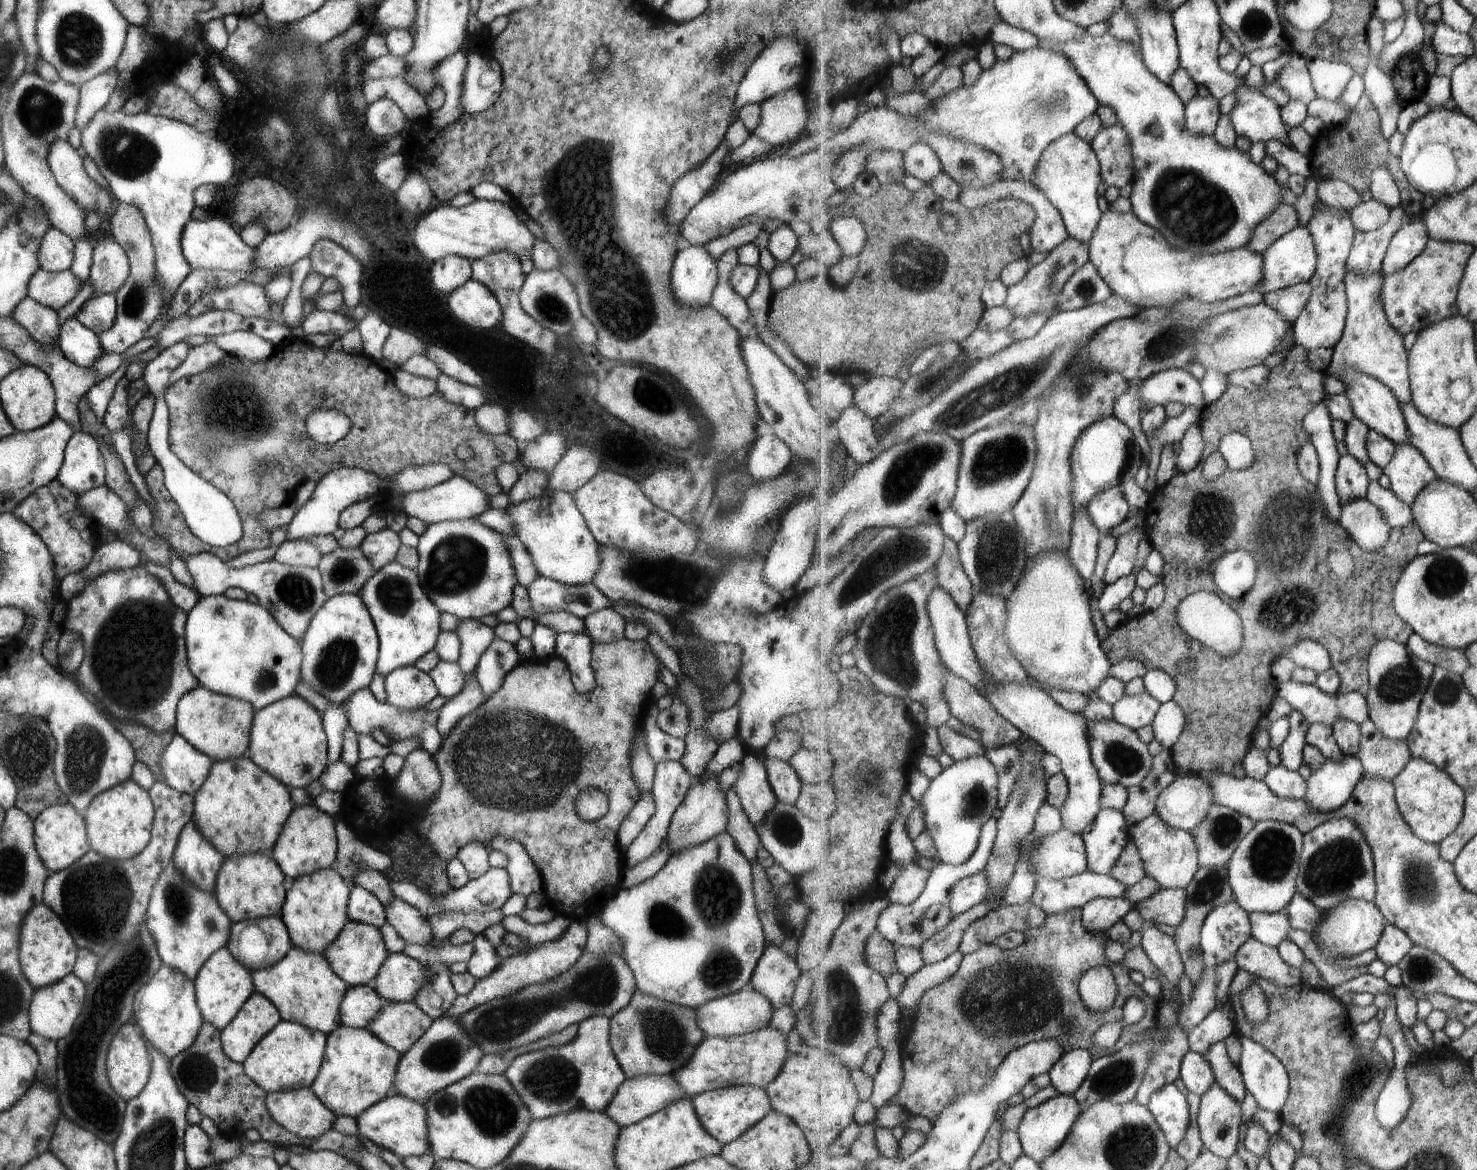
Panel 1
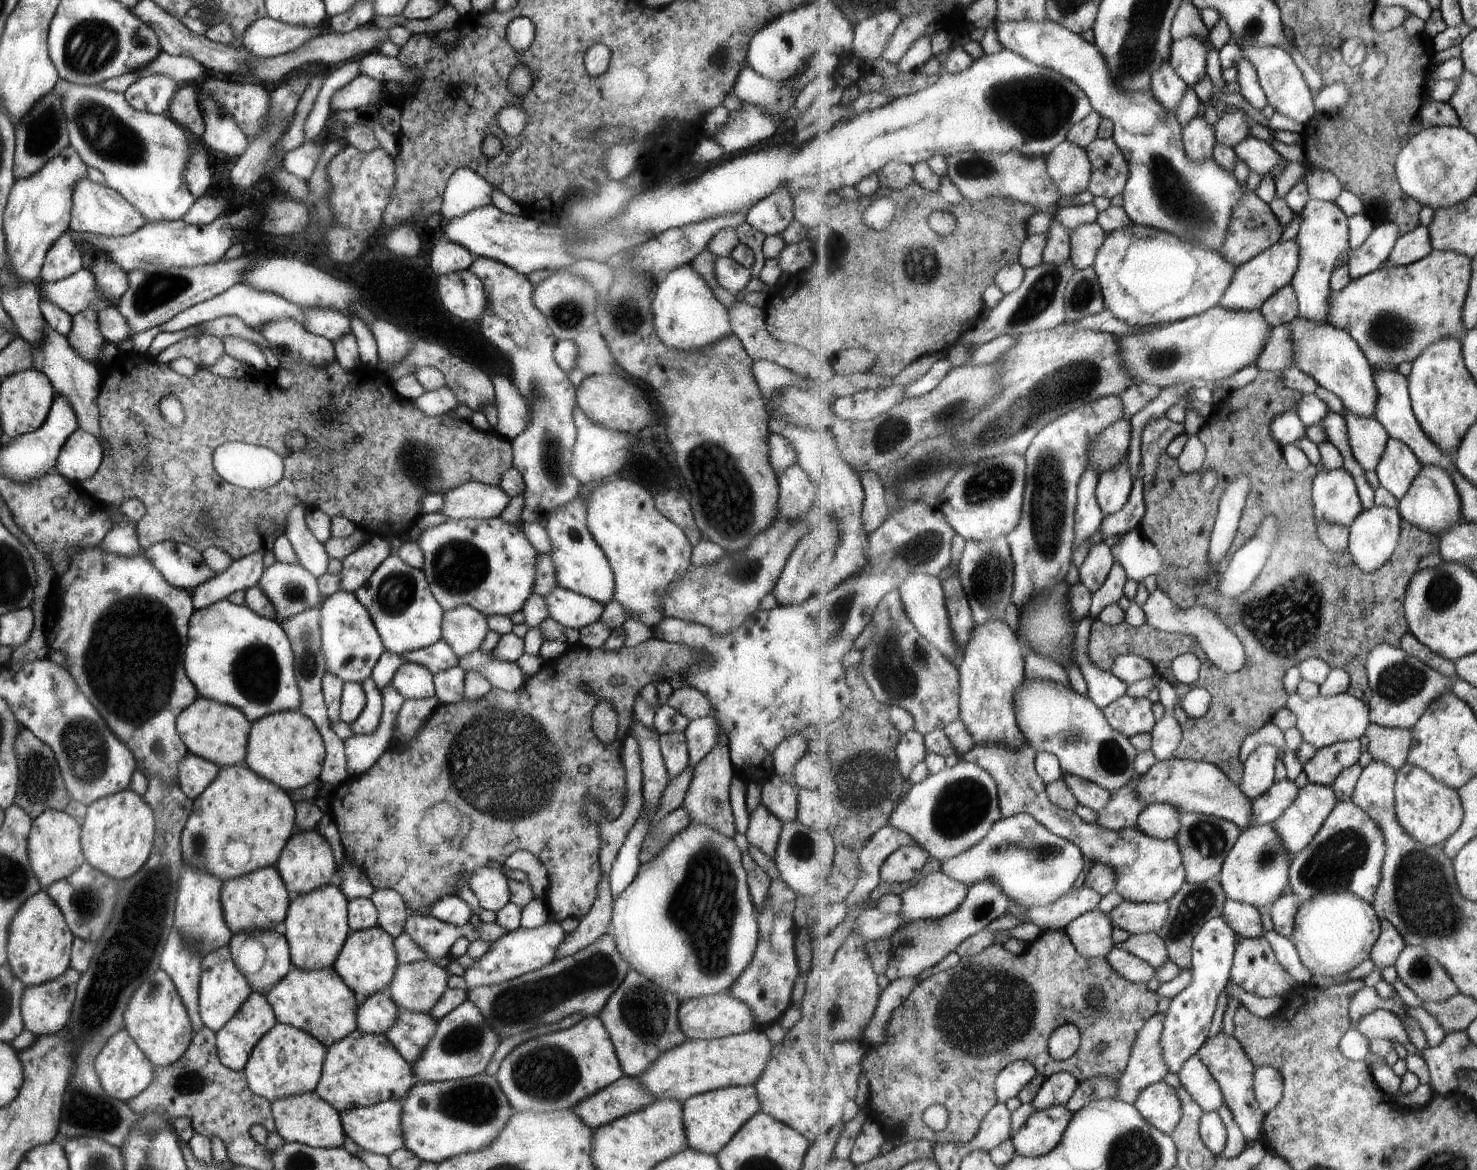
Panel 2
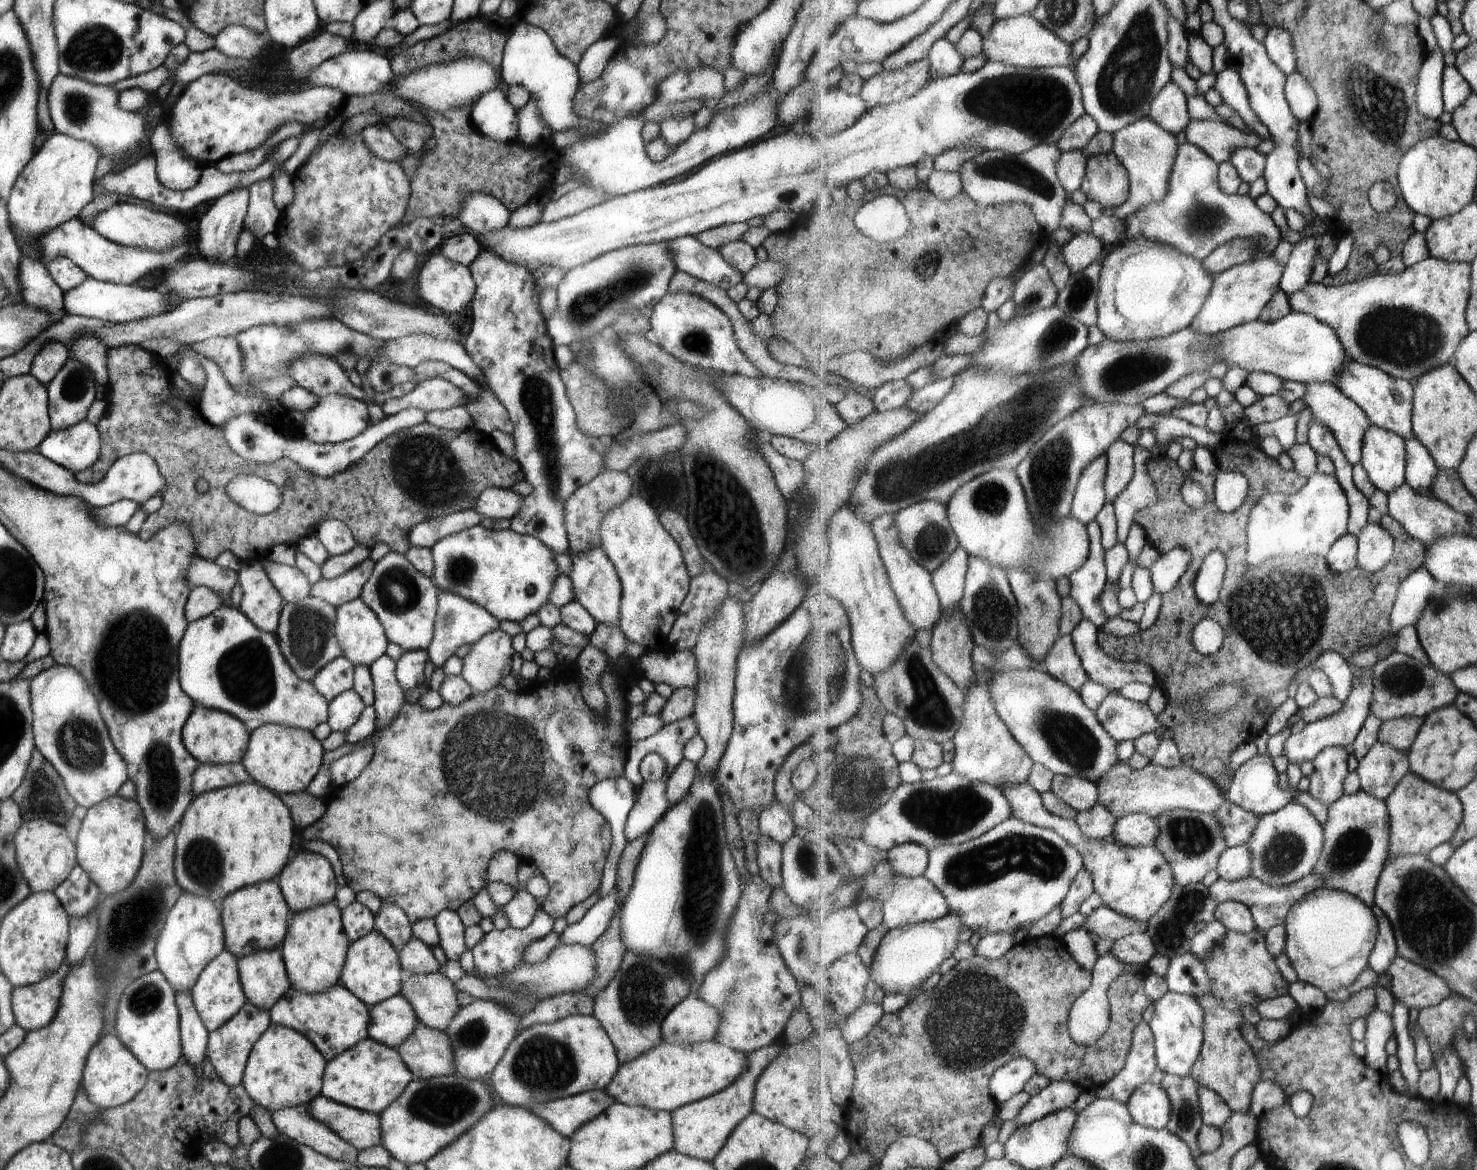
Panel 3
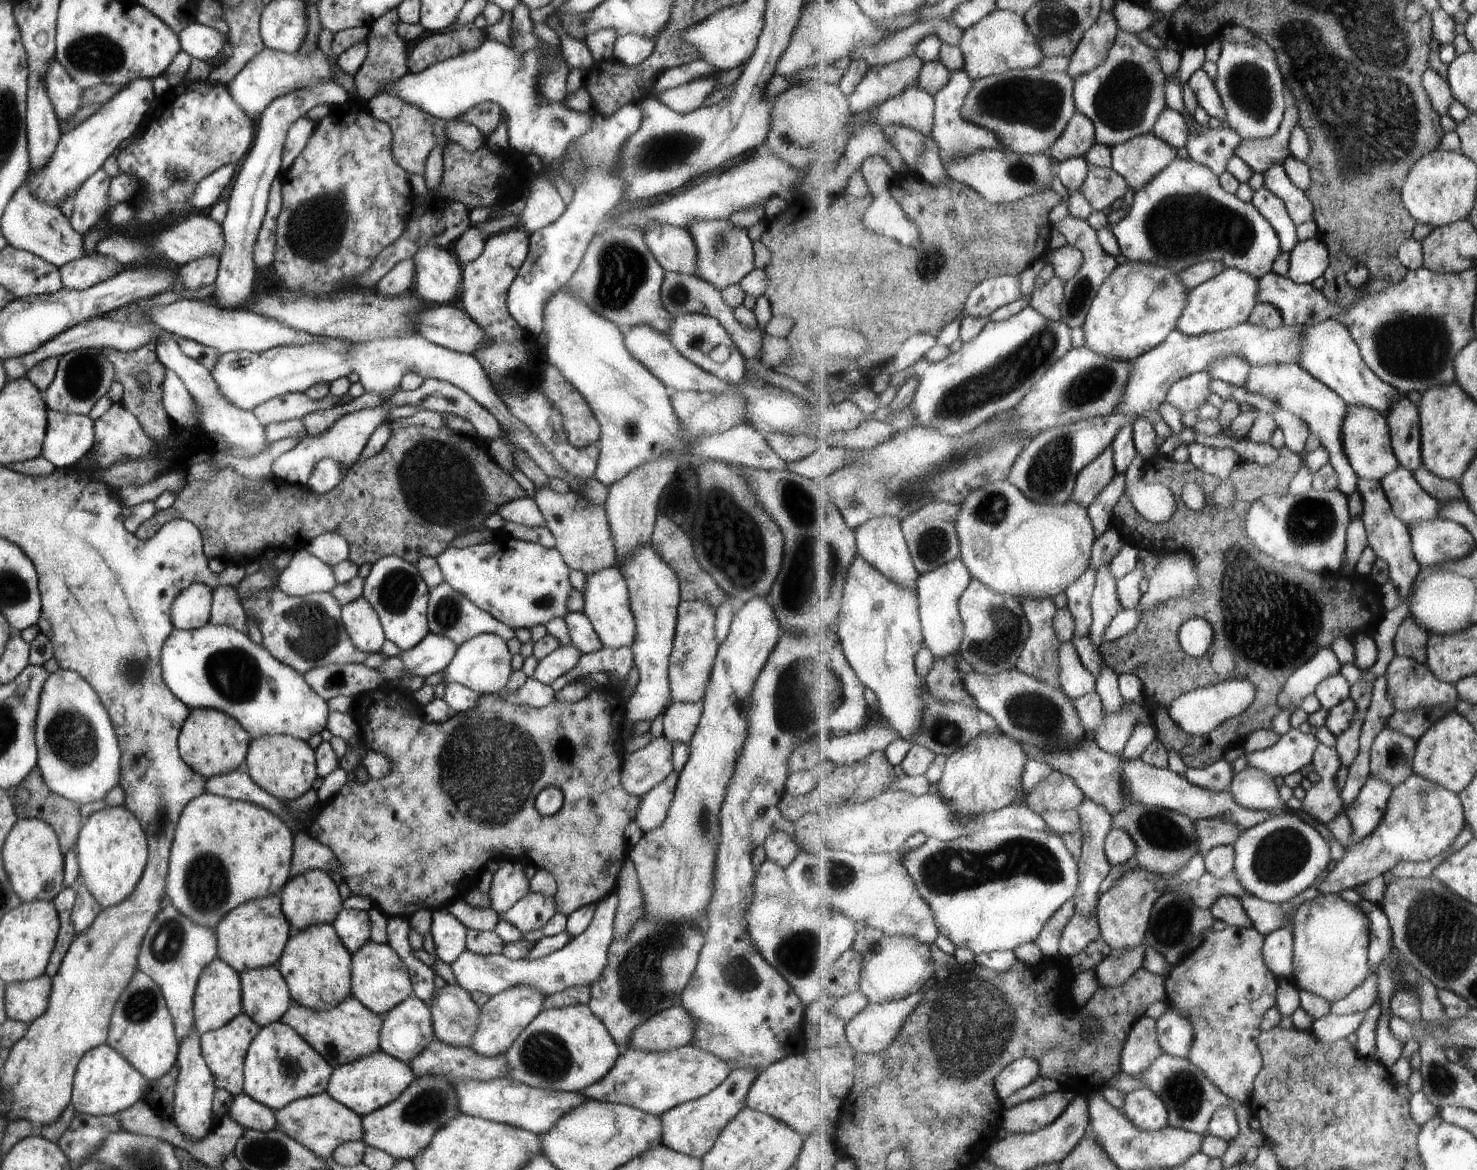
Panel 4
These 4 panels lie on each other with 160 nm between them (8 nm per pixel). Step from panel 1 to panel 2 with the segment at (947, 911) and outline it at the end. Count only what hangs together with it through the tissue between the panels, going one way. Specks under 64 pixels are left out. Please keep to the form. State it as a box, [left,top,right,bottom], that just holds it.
[855,908,909,942]

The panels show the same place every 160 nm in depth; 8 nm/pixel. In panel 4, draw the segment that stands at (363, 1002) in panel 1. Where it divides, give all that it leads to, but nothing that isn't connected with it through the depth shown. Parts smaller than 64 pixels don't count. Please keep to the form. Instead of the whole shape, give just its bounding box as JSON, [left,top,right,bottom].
[378,995,434,1064]

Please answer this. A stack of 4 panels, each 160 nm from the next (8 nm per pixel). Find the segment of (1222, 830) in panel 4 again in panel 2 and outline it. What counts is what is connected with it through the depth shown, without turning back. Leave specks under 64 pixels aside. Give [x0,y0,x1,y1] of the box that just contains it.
[1249,777,1300,828]

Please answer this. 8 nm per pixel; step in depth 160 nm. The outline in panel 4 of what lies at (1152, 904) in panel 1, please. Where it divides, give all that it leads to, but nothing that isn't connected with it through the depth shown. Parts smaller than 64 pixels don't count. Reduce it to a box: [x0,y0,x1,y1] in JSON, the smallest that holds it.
[1060,914,1102,958]

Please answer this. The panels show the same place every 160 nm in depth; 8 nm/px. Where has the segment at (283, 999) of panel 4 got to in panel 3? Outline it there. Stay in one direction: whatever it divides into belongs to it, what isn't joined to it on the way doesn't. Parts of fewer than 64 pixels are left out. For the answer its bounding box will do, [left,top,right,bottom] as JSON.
[236,948,290,1011]

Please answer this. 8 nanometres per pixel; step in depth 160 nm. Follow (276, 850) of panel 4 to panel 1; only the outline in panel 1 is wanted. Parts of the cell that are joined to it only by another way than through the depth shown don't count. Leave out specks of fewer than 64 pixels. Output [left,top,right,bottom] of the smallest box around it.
[192,756,294,856]

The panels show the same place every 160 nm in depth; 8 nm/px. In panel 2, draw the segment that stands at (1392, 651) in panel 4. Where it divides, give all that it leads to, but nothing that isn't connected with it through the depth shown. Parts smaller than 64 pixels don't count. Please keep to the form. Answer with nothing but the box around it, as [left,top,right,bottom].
[1287,692,1371,750]

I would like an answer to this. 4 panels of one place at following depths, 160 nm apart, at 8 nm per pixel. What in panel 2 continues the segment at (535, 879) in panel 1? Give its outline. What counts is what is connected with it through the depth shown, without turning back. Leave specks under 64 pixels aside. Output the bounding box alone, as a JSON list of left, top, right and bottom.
[468,866,509,913]

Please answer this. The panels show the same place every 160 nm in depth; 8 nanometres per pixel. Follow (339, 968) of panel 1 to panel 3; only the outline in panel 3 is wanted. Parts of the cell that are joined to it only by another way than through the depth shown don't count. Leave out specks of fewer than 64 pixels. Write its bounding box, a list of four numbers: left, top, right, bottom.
[338,929,403,1008]

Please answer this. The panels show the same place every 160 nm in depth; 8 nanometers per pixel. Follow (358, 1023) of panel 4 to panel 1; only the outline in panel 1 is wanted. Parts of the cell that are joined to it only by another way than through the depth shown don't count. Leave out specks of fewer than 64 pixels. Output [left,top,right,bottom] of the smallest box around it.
[250,946,350,1036]

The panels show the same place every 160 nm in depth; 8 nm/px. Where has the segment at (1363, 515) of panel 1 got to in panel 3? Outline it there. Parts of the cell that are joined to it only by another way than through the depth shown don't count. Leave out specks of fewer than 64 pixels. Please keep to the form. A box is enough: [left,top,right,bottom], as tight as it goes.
[1357,522,1395,572]

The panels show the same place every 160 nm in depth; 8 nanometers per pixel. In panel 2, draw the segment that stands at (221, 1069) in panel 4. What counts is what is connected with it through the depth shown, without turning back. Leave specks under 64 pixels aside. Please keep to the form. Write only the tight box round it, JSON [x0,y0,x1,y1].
[215,990,276,1071]

